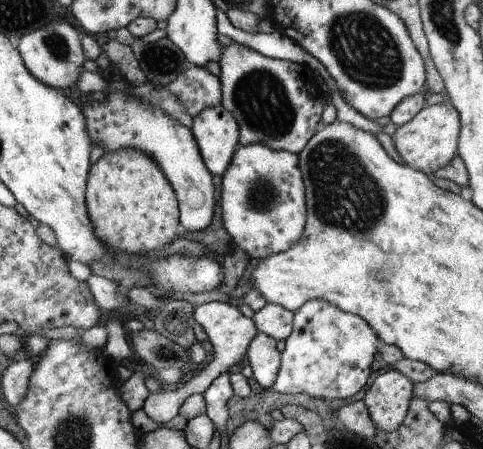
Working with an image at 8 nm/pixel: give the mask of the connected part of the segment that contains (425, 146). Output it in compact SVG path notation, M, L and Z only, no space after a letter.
M445 100L432 106L426 105L410 122L397 127L393 143L404 165L414 166L420 172L434 172L455 158L461 130L459 112L456 112L456 107L449 100Z

